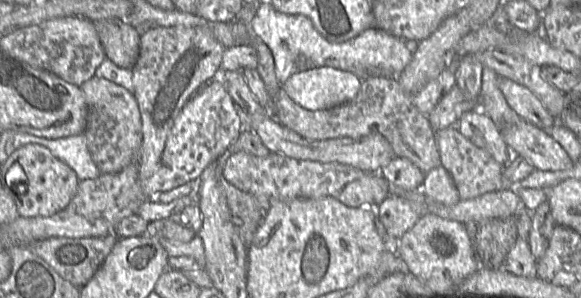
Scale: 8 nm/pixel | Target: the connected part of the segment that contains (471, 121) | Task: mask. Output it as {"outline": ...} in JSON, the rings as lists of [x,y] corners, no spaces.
{"outline":[[[476,110],[464,112],[457,120],[457,128],[463,136],[487,151],[499,164],[505,167],[509,163],[509,148],[489,116]]]}

